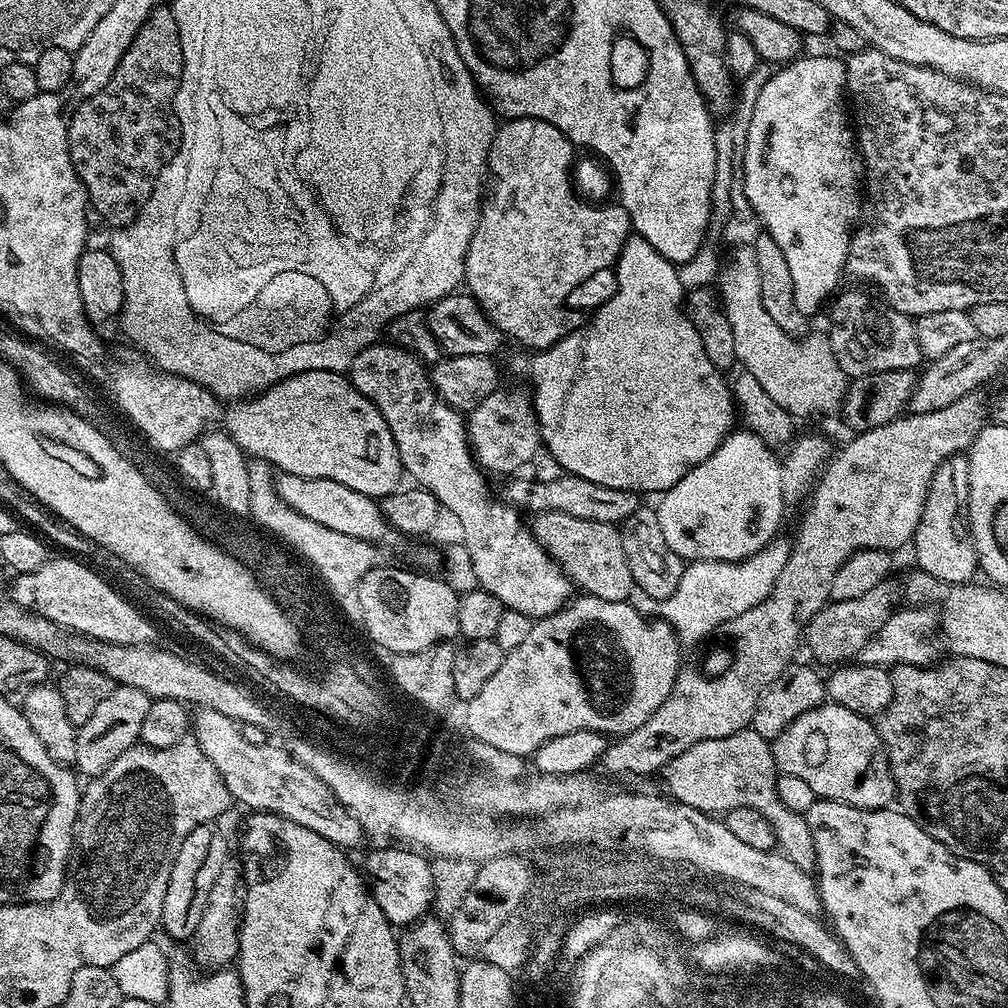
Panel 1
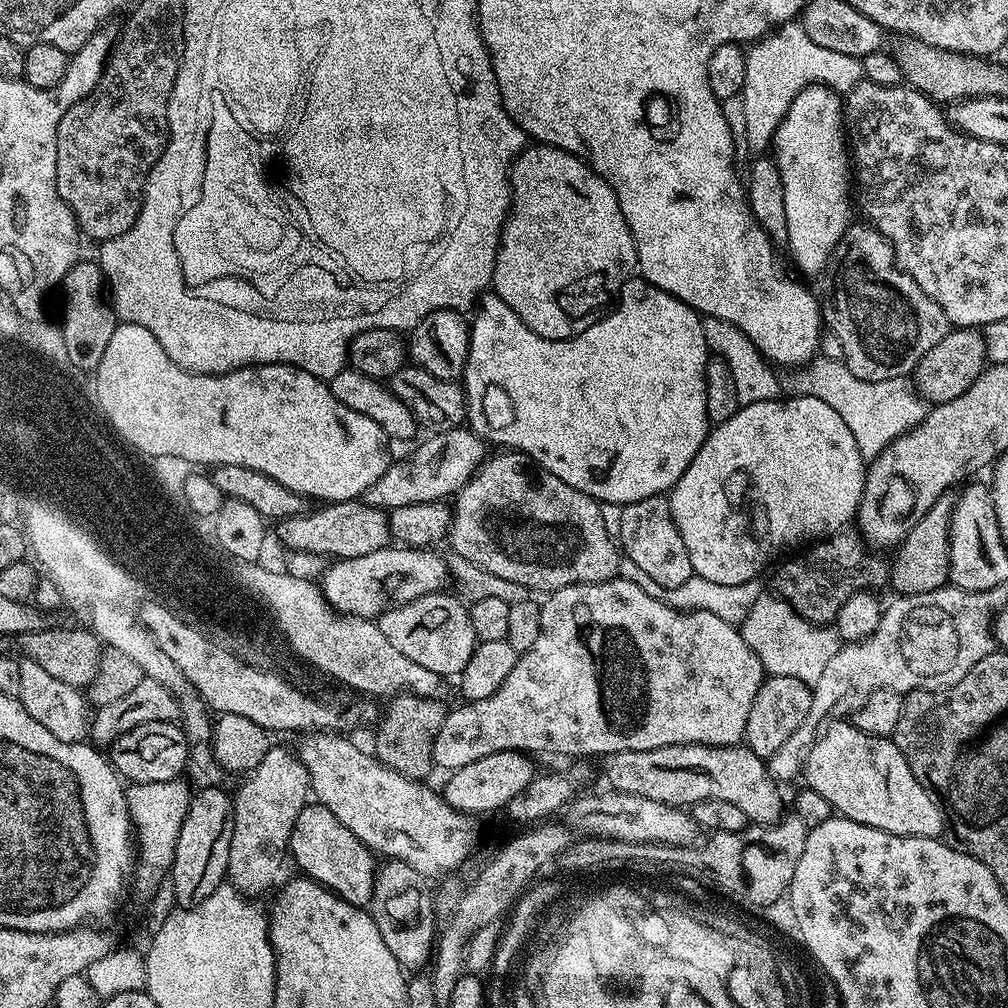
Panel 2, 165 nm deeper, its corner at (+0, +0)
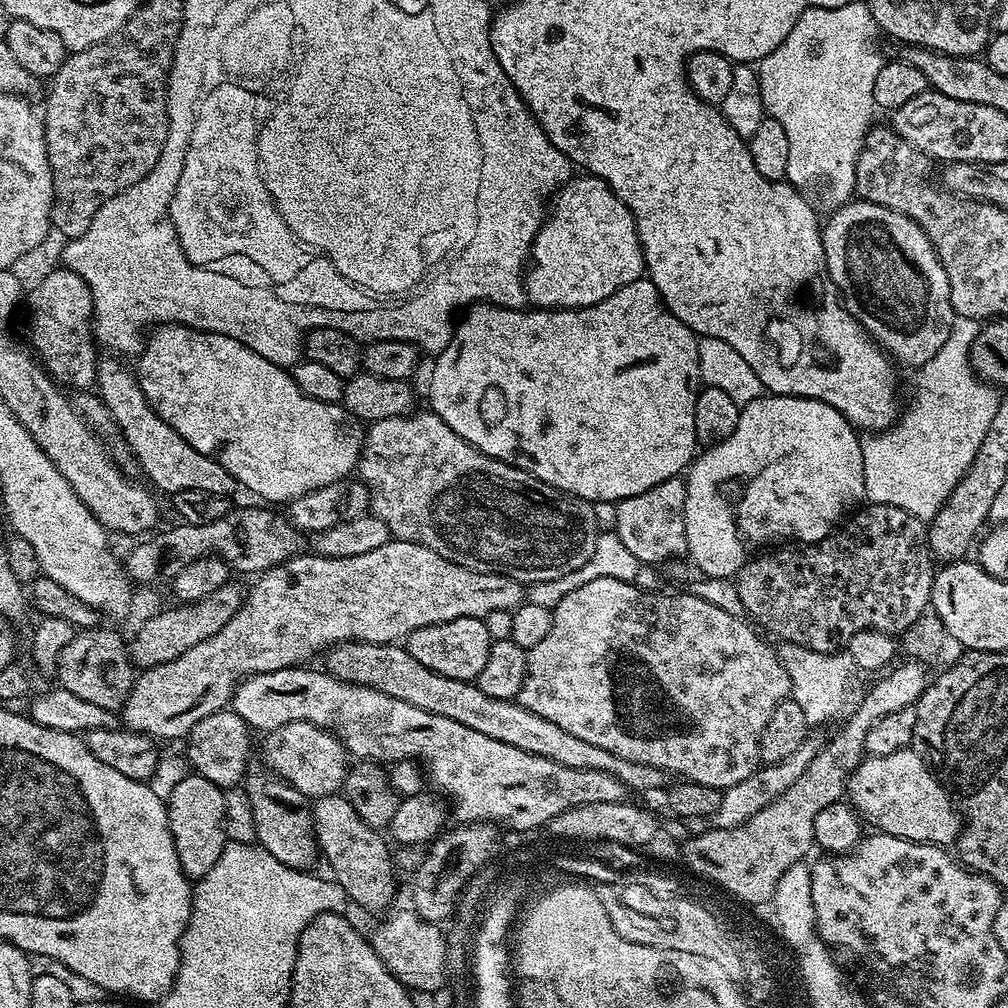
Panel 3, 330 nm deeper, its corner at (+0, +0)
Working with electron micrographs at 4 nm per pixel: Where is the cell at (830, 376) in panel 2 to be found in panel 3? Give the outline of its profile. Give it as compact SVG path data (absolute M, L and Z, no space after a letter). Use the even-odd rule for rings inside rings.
M959 317L946 338L946 346L915 373L912 401L907 401L891 428L861 439L865 470L865 497L873 504L898 506L906 514L931 522L950 498L954 486L970 470L982 438L994 422L1001 393L972 371L970 353L977 321Z

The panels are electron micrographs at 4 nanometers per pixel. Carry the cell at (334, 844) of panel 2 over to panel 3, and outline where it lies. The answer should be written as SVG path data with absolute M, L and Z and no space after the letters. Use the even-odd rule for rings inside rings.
M260 762L249 763L247 775L242 781L242 787L249 796L250 810L253 811L254 830L256 831L256 841L261 848L270 850L270 854L274 854L274 858L278 858L278 862L282 862L282 866L290 866L291 868L299 868L308 870L313 867L316 856L318 860L318 847L316 844L316 835L312 832L312 814L307 807L305 797L301 796L298 790L288 787L283 783L279 776L273 772L269 772L267 767Z

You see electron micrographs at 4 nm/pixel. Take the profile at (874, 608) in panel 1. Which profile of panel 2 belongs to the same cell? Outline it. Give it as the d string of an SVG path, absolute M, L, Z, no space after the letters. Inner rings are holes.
M949 490L943 492L914 522L914 530L906 534L904 541L901 541L897 547L896 558L890 564L890 586L897 592L897 595L913 596L914 594L929 593L930 590L945 587L947 585L949 574L949 546L950 546L950 518L956 505L957 493Z

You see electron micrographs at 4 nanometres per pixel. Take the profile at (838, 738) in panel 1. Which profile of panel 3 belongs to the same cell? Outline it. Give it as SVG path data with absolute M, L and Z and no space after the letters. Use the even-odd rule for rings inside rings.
M911 747L894 754L865 755L850 774L846 800L865 821L879 831L923 844L955 845L960 839L962 817L939 776Z

